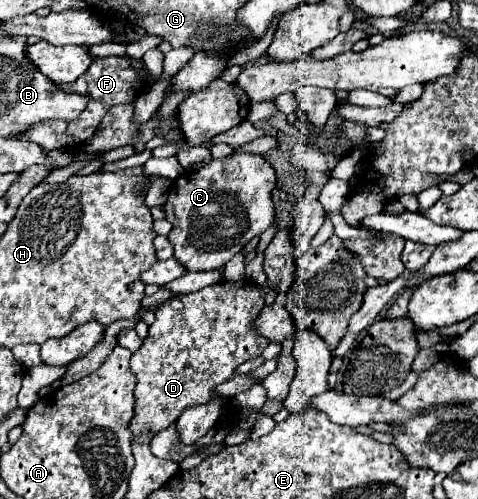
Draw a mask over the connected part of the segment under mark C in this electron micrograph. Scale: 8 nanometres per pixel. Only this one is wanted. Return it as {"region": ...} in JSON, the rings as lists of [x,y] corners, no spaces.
{"region":[[[240,150],[202,168],[184,170],[172,182],[164,204],[166,220],[172,224],[168,240],[174,246],[174,258],[186,272],[224,268],[248,240],[262,234],[274,222],[274,186],[276,174],[264,156]]]}

